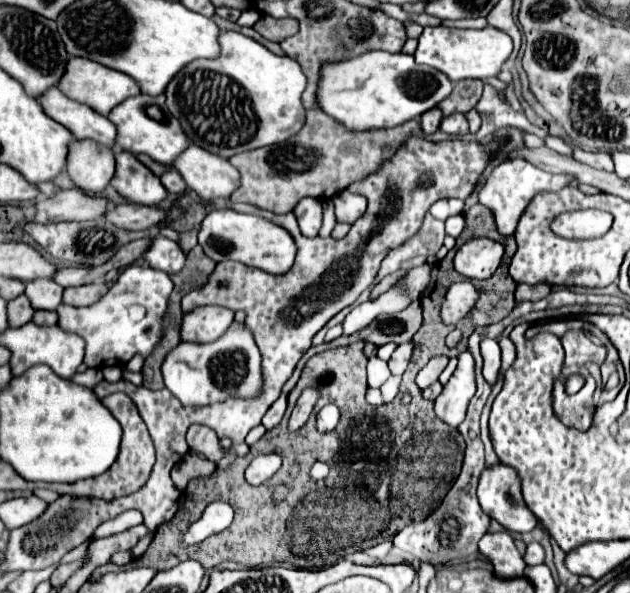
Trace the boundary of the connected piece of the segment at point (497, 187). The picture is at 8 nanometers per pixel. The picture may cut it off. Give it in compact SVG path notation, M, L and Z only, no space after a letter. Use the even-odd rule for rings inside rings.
M509 160L509 162L503 162L503 164L495 166L487 174L485 182L477 188L477 198L479 198L479 204L483 208L493 212L499 234L501 236L513 236L515 230L517 230L519 218L523 216L529 202L537 194L541 194L541 192L559 192L559 190L567 188L571 182L575 182L573 174L551 174L551 172L545 172L537 166L533 166L527 160Z

